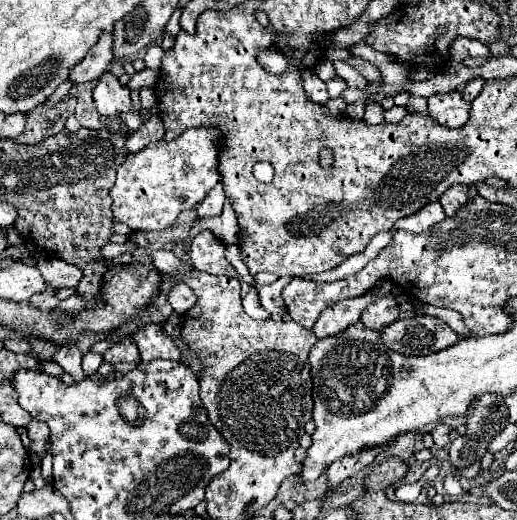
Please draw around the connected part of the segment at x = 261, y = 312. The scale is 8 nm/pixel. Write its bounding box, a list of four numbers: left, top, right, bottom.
[240,280,267,320]

